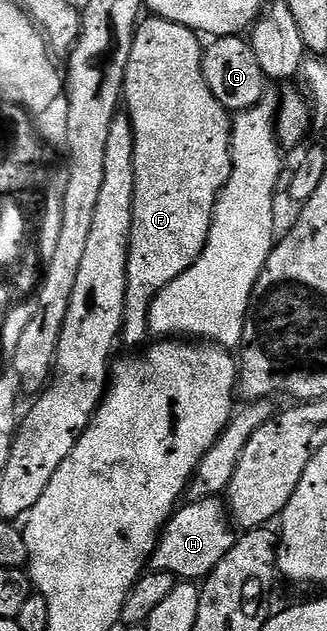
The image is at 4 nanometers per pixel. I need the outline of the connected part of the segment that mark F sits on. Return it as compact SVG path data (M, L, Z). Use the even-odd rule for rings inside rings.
M144 17L135 27L133 48L129 52L129 64L125 68L122 101L125 103L126 115L131 119L135 137L133 224L127 253L127 287L121 331L122 345L131 346L127 348L139 348L148 341L149 308L153 300L201 256L209 240L209 228L219 194L225 189L231 176L233 118L219 103L217 96L213 96L205 80L205 46L199 42L202 42L200 35L181 24L173 24L173 20Z

